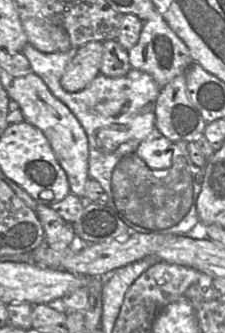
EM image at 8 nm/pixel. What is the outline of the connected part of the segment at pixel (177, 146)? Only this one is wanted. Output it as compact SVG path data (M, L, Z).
M26 44L22 53L29 60L32 72L43 79L53 95L70 109L85 130L89 144L89 178L100 183L105 192L105 203L112 207L132 231L144 234L188 234L201 222L196 202L201 189L203 168L191 161L187 150L188 142L170 140L157 129L155 106L161 86L148 73L132 68L122 77L99 74L83 90L67 92L62 88L60 79L77 49L42 53Z

